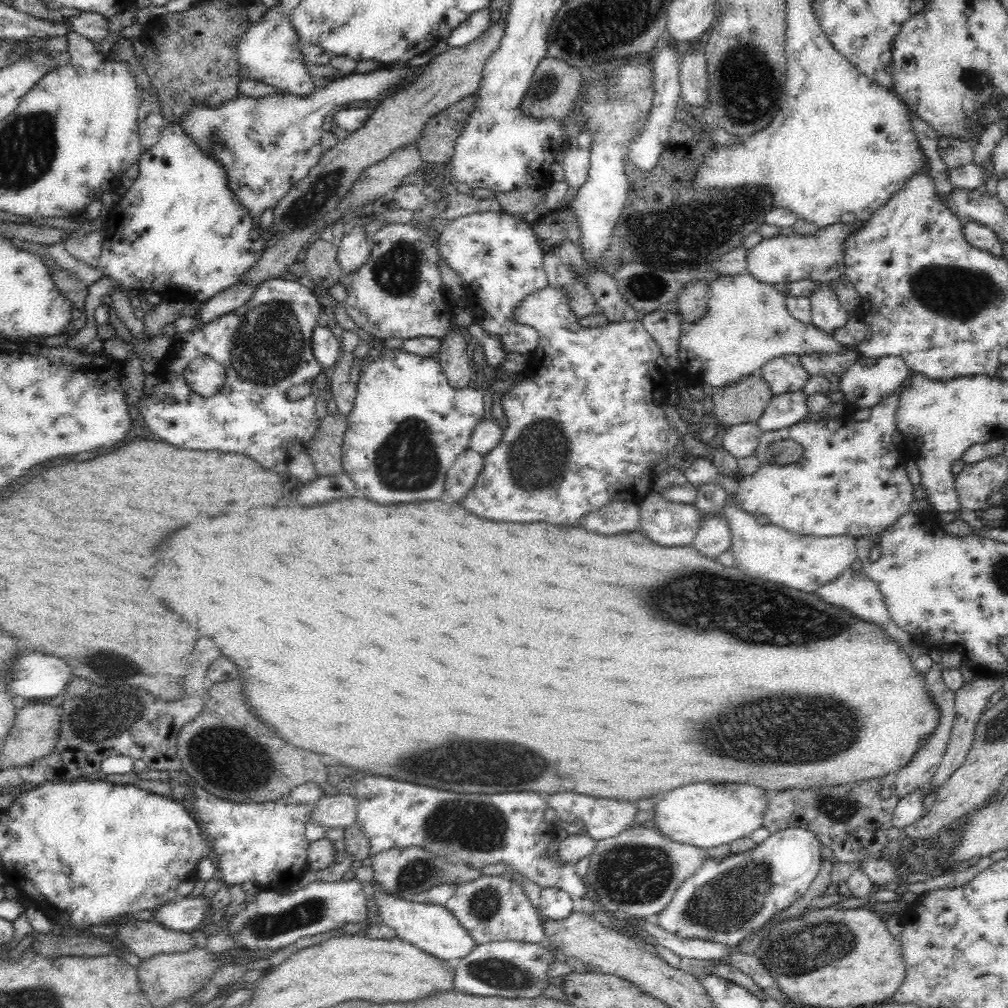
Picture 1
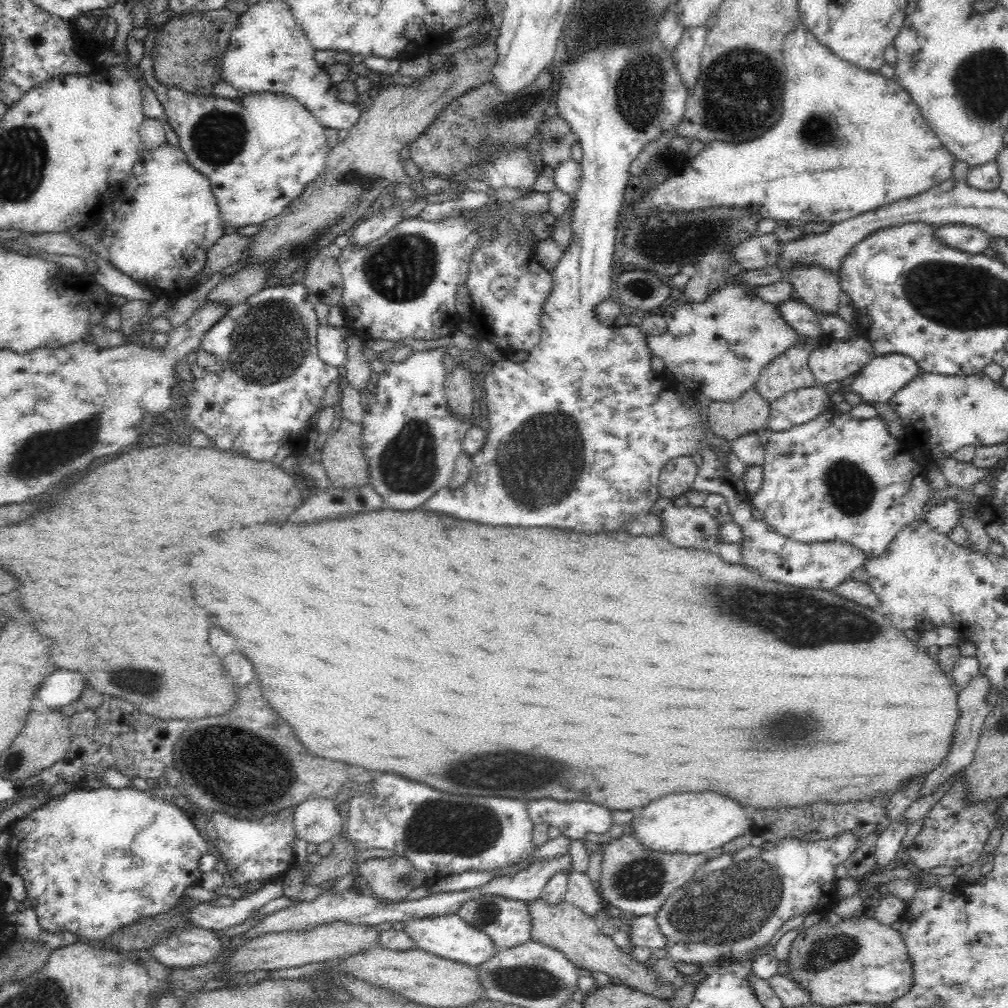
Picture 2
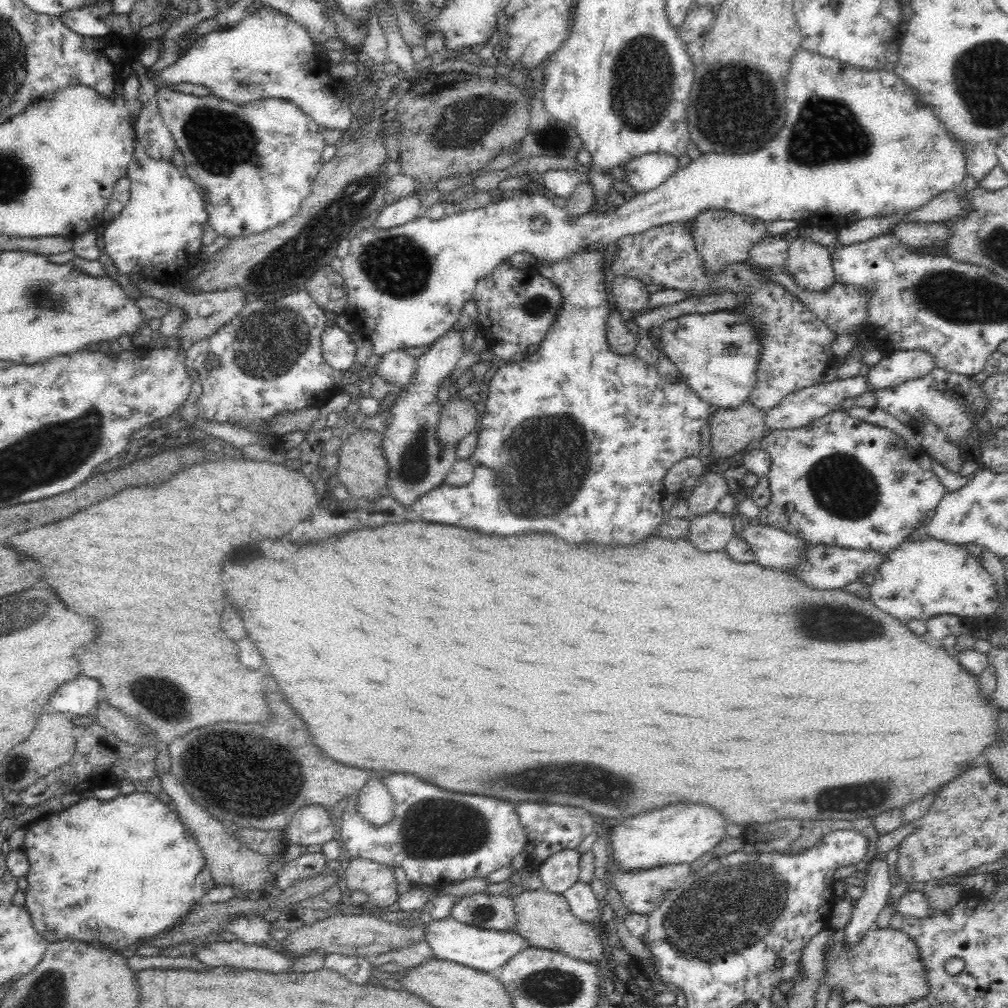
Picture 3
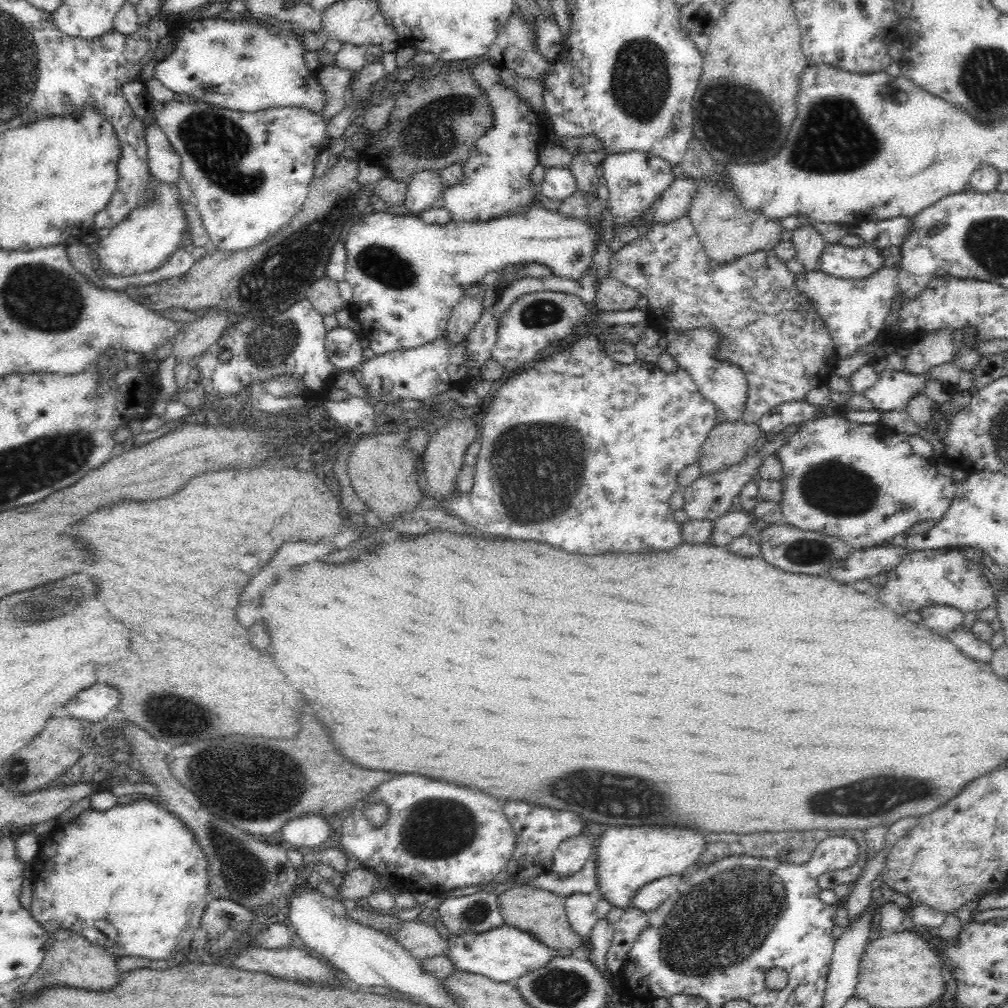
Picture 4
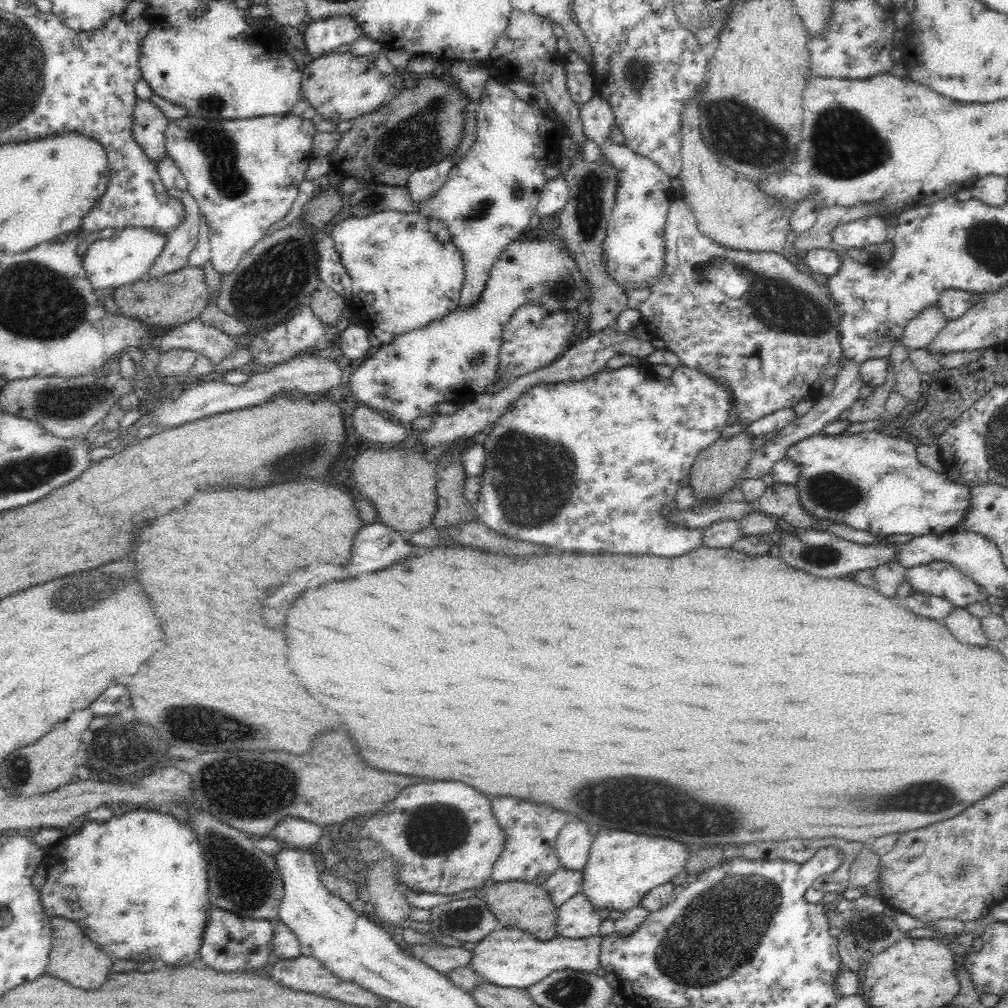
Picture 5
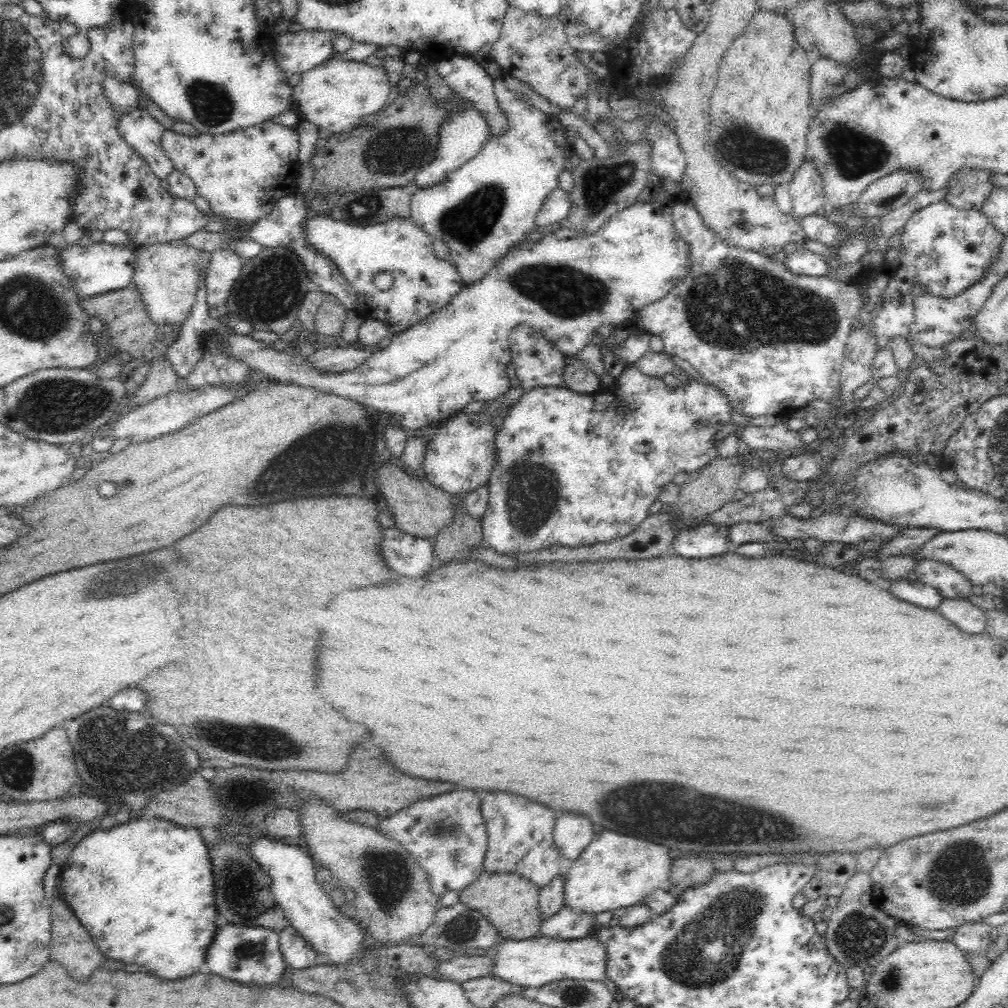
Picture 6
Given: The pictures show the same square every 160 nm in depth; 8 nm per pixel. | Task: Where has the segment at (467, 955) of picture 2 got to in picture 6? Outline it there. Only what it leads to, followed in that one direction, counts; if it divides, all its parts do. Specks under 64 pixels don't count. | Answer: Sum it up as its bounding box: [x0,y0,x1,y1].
[491,935,607,988]

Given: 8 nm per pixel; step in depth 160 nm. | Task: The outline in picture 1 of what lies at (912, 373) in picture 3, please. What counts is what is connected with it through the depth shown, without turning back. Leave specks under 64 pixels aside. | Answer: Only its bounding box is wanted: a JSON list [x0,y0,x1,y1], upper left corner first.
[838,356,911,409]

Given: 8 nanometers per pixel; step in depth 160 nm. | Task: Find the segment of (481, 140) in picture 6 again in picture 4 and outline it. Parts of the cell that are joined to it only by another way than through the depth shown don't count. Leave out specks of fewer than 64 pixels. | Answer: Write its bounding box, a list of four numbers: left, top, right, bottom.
[405,172,443,214]

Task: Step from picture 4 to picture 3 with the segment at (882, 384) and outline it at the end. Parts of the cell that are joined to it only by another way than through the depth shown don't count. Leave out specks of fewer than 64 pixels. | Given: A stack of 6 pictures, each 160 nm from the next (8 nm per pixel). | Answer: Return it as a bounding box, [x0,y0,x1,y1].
[871,367,984,445]

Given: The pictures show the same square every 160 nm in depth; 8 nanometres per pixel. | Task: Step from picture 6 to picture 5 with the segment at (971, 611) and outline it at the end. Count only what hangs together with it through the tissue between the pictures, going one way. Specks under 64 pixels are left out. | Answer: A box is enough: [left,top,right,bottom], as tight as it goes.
[944,607,991,646]

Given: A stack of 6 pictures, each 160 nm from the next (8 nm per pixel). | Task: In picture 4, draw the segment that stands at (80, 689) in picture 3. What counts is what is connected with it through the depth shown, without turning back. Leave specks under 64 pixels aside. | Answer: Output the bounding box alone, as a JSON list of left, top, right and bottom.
[62,684,120,723]

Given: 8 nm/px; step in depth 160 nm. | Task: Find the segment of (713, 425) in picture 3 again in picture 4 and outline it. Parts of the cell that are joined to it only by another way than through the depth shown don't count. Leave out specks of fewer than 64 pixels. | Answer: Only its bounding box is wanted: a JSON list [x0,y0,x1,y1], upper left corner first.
[697,420,760,476]

